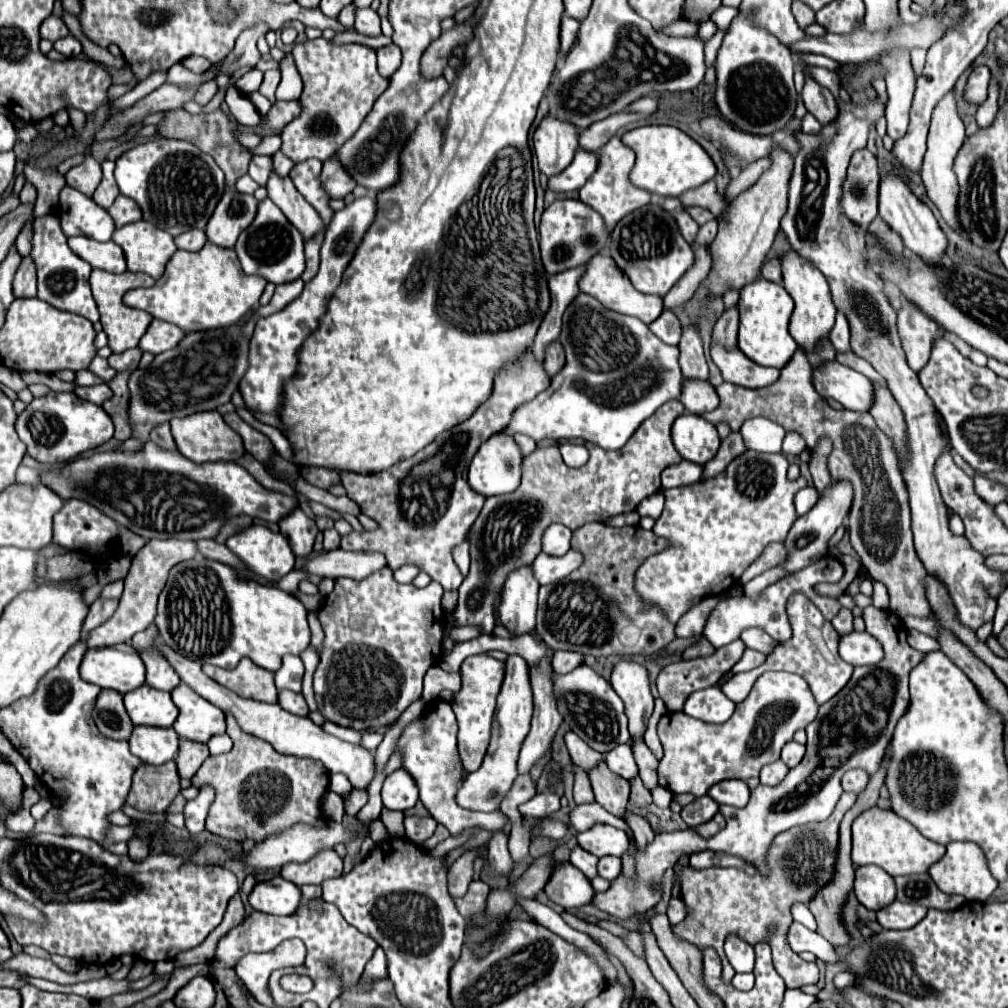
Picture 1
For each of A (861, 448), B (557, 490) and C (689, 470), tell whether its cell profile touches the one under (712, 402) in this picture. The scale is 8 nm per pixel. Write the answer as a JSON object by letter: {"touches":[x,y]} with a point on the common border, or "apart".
{"A":{"touches":[717,405]},"B":{"touches":[682,405]},"C":"apart"}

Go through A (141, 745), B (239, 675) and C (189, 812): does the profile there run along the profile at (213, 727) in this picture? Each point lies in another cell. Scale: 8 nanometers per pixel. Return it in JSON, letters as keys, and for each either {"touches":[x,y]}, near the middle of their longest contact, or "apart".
{"A":{"touches":[175,732]},"B":"apart","C":"apart"}

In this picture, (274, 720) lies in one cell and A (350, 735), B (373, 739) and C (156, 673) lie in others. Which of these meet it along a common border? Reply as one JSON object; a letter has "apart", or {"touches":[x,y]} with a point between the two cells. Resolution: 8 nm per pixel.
{"A":{"touches":[339,737]},"B":{"touches":[367,749]},"C":{"touches":[168,662]}}

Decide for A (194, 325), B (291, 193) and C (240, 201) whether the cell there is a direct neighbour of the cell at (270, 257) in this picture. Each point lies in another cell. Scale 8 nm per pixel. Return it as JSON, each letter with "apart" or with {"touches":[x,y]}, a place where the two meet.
{"A":{"touches":[245,271]},"B":{"touches":[286,218]},"C":{"touches":[248,226]}}

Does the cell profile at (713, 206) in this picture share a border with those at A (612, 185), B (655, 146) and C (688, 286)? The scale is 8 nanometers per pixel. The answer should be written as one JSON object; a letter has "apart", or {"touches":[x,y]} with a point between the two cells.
{"A":"apart","B":{"touches":[695,187]},"C":"apart"}

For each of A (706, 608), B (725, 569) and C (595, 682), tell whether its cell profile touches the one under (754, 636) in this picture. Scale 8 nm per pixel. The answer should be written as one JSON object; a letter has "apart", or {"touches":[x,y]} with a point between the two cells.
{"A":"apart","B":"apart","C":"apart"}

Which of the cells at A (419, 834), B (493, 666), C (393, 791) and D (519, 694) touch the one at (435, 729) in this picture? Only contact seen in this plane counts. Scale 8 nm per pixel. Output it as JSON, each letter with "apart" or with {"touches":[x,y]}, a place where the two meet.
{"A":{"touches":[433,818]},"B":{"touches":[456,736]},"C":{"touches":[413,780]},"D":{"touches":[464,807]}}

